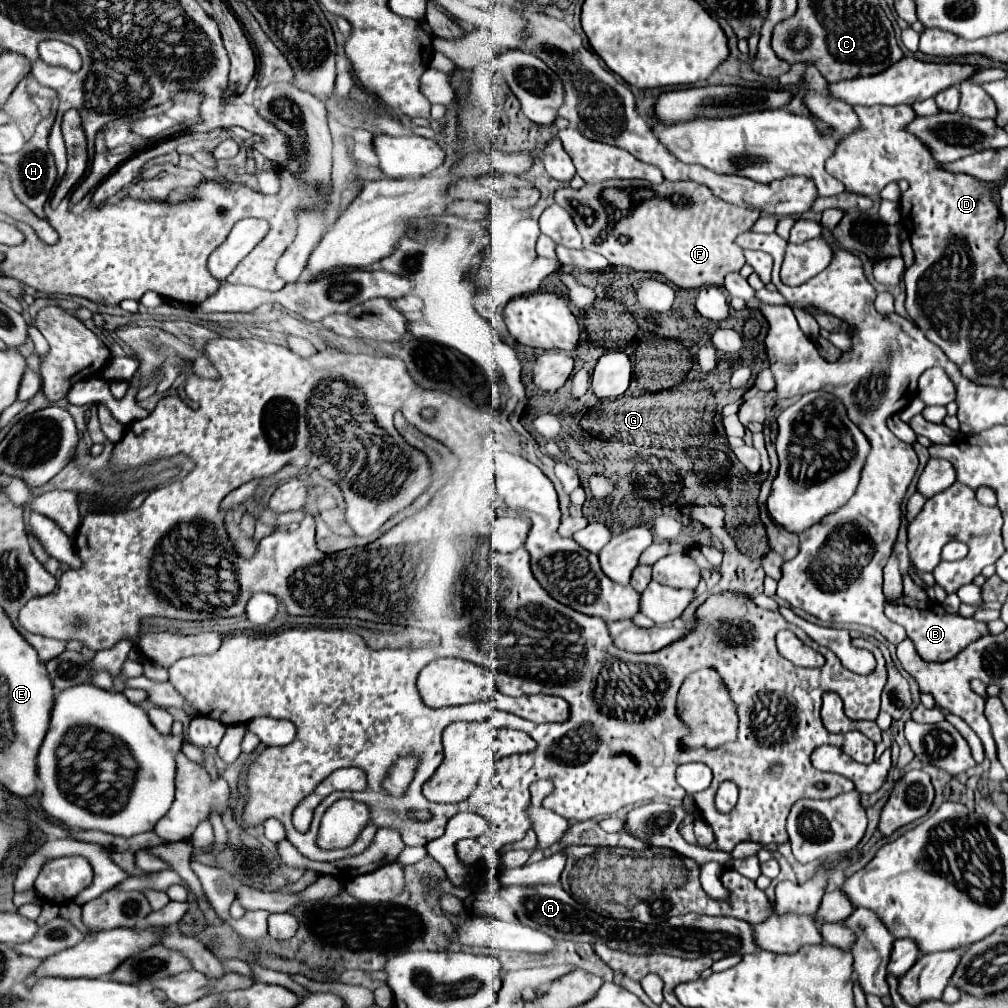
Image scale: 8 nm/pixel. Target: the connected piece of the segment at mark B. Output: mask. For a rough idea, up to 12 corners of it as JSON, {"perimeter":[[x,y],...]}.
{"perimeter":[[900,596],[884,612],[926,662],[952,660],[986,622]]}

